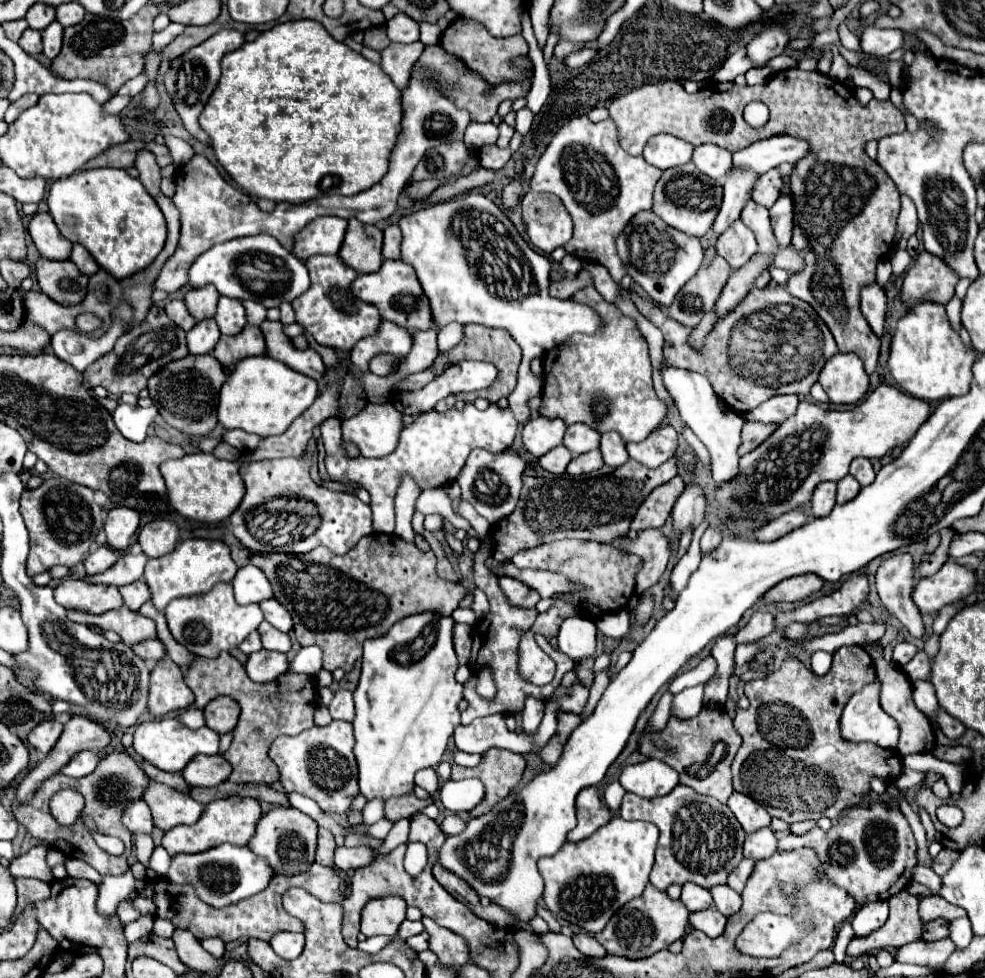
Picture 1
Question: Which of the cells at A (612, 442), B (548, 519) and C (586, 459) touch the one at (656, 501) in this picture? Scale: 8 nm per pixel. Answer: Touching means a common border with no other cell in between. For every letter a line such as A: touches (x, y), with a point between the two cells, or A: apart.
A: apart
B: touches (647, 496)
C: apart

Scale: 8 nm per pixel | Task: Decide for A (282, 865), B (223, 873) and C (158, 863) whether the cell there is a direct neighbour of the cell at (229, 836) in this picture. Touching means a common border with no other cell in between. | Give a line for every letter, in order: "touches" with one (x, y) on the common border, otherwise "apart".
A: touches (254, 829)
B: touches (210, 848)
C: touches (166, 851)

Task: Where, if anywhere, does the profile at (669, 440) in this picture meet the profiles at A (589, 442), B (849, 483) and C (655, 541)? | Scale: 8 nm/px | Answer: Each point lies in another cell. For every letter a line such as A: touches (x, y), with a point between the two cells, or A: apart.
A: apart
B: apart
C: apart

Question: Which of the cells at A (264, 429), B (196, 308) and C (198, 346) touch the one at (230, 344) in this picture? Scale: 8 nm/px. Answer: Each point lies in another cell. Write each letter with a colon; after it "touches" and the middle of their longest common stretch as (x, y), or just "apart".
A: touches (245, 358)
B: apart
C: touches (216, 344)

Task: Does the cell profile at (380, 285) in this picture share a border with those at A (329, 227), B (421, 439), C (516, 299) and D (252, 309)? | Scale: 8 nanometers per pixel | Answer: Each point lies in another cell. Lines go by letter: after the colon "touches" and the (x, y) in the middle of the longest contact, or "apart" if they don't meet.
A: apart
B: apart
C: touches (424, 294)
D: apart

